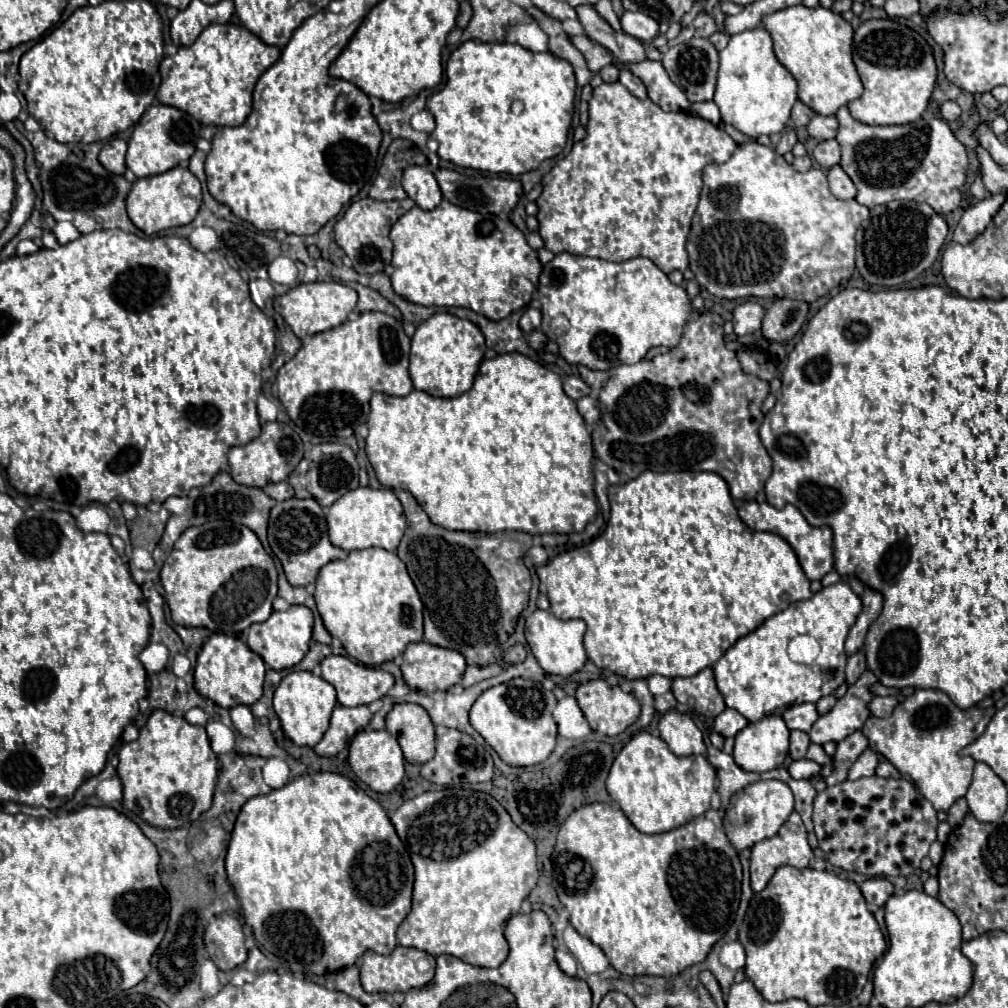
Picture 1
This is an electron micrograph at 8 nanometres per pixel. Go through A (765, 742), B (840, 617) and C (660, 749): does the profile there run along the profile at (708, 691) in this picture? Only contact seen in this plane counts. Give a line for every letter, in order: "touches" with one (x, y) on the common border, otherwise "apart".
A: apart
B: touches (717, 688)
C: apart

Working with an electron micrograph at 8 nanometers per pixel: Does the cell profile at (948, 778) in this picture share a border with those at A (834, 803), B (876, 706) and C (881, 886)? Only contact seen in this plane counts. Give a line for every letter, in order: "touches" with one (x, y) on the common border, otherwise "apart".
A: touches (920, 793)
B: touches (889, 715)
C: apart

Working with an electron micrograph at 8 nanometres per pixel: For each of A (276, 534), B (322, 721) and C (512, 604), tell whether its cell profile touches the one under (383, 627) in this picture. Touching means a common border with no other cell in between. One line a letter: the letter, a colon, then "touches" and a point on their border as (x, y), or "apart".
A: touches (327, 563)
B: apart
C: touches (415, 588)

